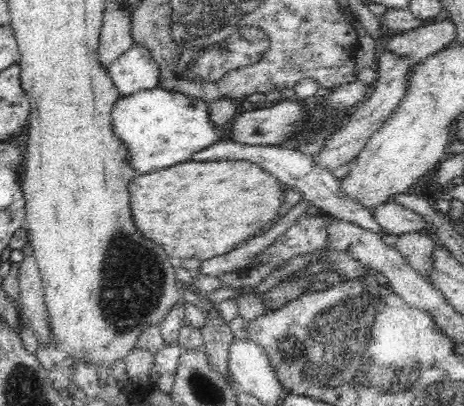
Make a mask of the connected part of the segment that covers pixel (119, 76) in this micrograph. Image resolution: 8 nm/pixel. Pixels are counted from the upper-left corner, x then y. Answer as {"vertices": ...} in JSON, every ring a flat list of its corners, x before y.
{"vertices":[[133,42,130,49,116,56,107,71,122,96,154,89,161,78,158,62,154,61,150,50,139,42]]}

